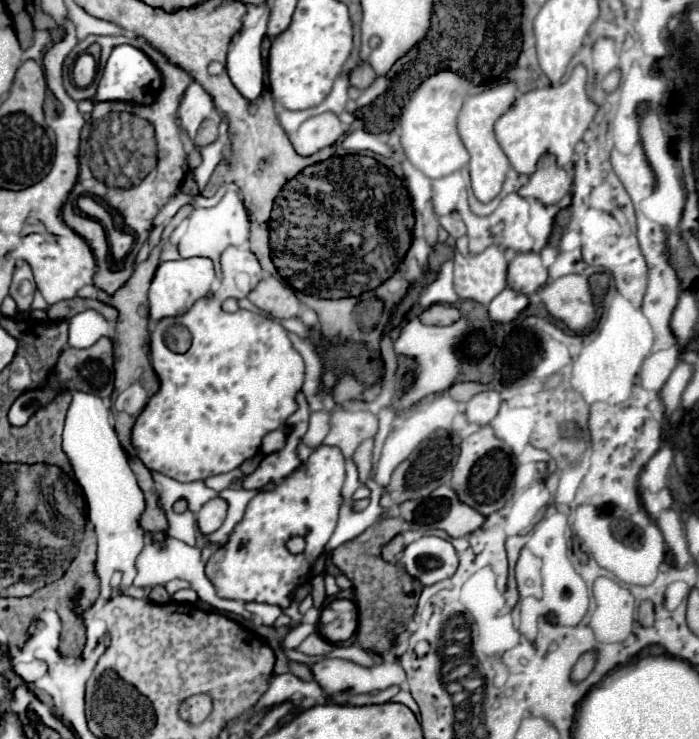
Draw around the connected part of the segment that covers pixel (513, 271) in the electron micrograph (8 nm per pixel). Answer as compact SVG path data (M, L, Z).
M526 252L516 254L516 258L508 264L508 286L512 290L520 290L520 294L534 294L548 278L546 268L542 266L540 254Z

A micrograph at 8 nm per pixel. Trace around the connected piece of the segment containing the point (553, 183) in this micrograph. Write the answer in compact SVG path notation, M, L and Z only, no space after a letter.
M544 154L536 164L536 172L530 176L528 184L518 190L518 194L524 198L536 198L542 204L556 204L564 198L564 194L568 194L570 186L572 180L556 166L556 158L552 154Z

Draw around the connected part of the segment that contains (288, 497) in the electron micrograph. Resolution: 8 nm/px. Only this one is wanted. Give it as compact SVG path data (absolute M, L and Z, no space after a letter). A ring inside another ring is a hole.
M302 394L296 396L296 402L298 410L286 420L290 432L283 449L266 456L256 472L244 478L246 482L272 480L276 482L276 488L272 492L258 492L252 498L242 522L230 534L226 546L216 550L206 564L206 574L220 598L266 602L276 604L282 610L288 608L292 602L292 592L322 556L324 546L336 528L340 502L344 500L344 456L334 446L318 446L308 458L308 464L300 466L297 456L297 446L301 440L300 426L308 426L310 410ZM290 536L302 536L306 540L306 550L302 554L290 554L286 550L286 540Z

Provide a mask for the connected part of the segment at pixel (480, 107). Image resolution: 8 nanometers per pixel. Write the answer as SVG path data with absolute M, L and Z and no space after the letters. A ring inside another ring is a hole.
M512 82L506 84L498 84L490 90L484 90L476 96L470 96L458 116L458 134L470 154L470 178L472 178L472 190L474 196L480 202L490 202L492 198L496 198L502 190L506 172L510 170L508 158L502 152L500 144L494 138L494 122L512 106L512 102L516 100L516 86Z

